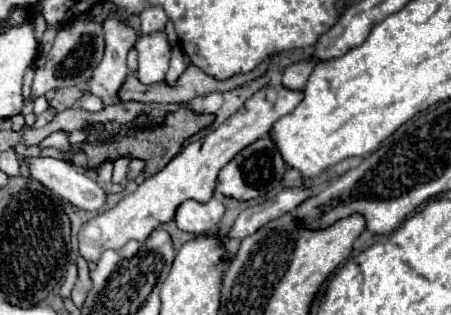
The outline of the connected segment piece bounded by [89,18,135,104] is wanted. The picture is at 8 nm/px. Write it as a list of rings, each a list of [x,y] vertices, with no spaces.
[[[115,18],[105,20],[103,30],[105,30],[105,54],[93,72],[89,94],[101,98],[103,104],[117,104],[119,102],[117,92],[129,74],[125,58],[127,52],[135,46],[135,30],[127,26],[127,22],[119,22]]]

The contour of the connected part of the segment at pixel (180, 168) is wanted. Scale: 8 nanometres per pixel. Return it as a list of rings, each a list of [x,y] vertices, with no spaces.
[[[283,86],[275,88],[263,88],[253,98],[245,102],[245,112],[235,112],[231,118],[227,118],[217,130],[201,138],[199,142],[187,144],[165,170],[161,170],[155,176],[145,178],[145,182],[131,194],[127,194],[119,204],[115,204],[111,210],[97,214],[95,218],[87,220],[83,224],[83,230],[79,230],[79,252],[87,262],[97,262],[105,250],[121,250],[129,240],[147,242],[149,234],[157,230],[159,226],[171,222],[175,218],[177,208],[185,200],[197,200],[201,204],[209,202],[213,198],[215,182],[219,170],[233,160],[243,148],[253,144],[255,140],[269,134],[273,128],[273,122],[277,118],[289,114],[295,110],[297,102],[301,102],[301,92],[287,90]]]

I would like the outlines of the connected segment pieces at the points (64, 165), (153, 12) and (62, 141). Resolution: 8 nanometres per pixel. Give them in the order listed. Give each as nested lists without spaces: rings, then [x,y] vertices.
[[[29,158],[27,164],[31,168],[31,178],[81,210],[97,212],[107,202],[103,186],[99,186],[93,176],[81,174],[81,170],[69,162],[57,158]]]
[[[147,8],[139,14],[141,18],[141,32],[143,34],[151,34],[151,32],[159,32],[159,30],[165,30],[165,24],[167,24],[167,16],[161,8]]]
[[[55,132],[55,134],[47,136],[47,138],[39,144],[39,148],[43,150],[43,148],[47,148],[47,146],[53,146],[53,148],[59,148],[59,150],[67,150],[67,148],[69,148],[67,134],[65,134],[65,132]]]

